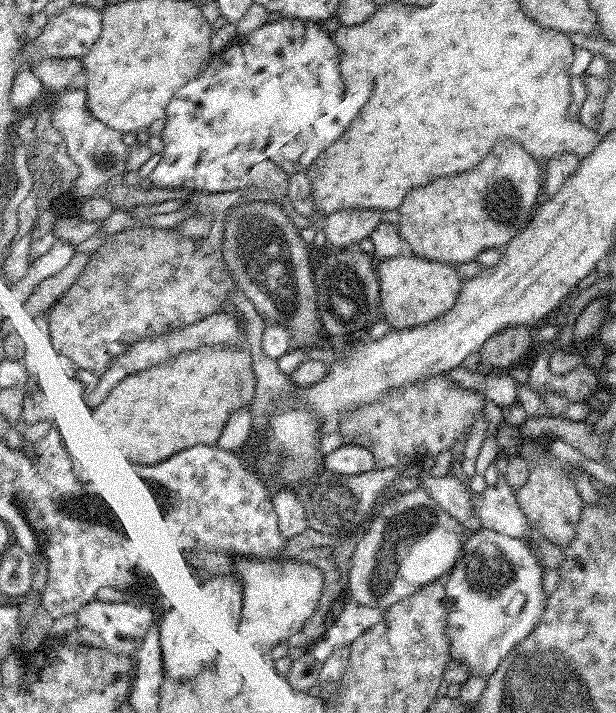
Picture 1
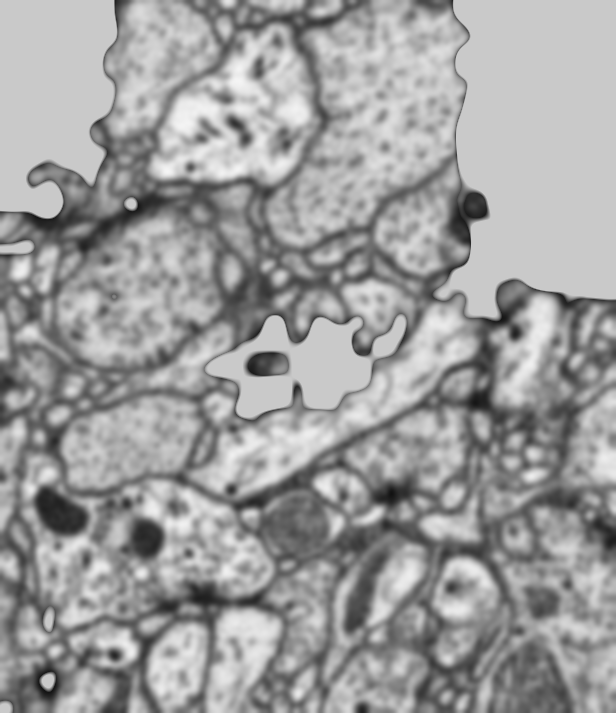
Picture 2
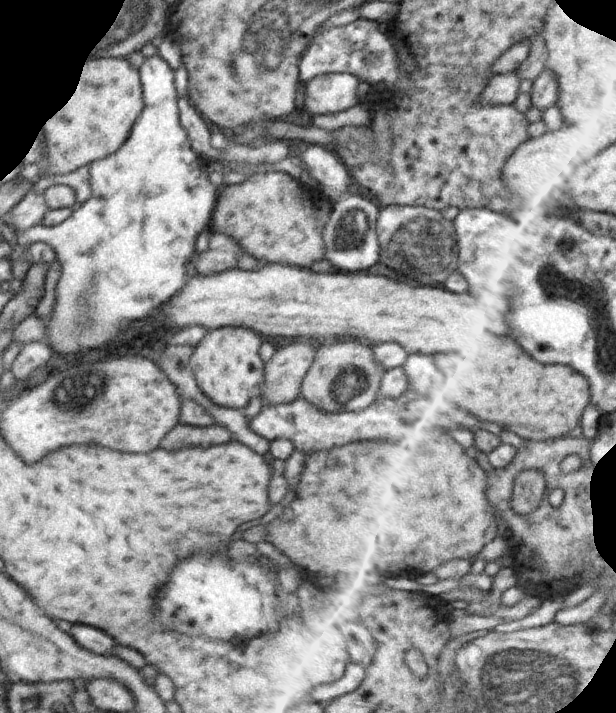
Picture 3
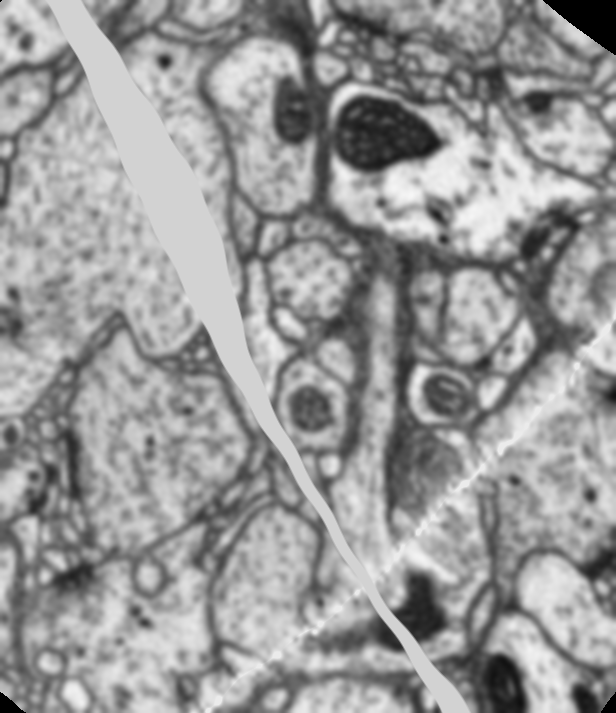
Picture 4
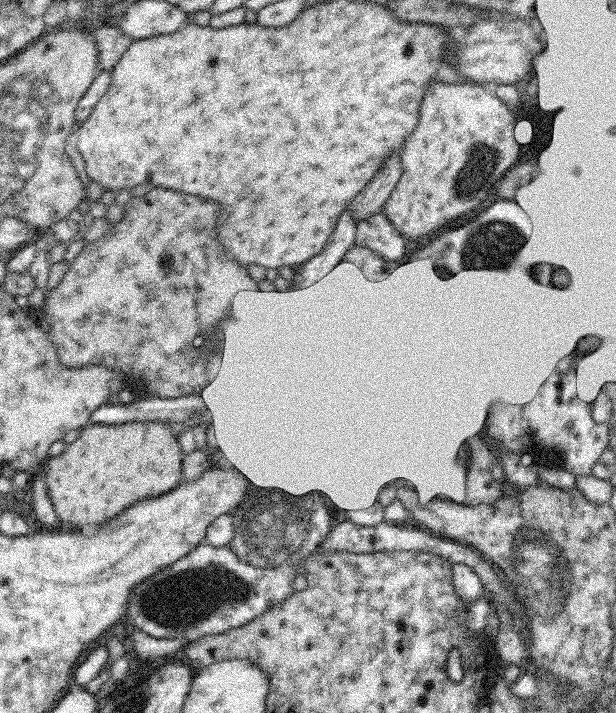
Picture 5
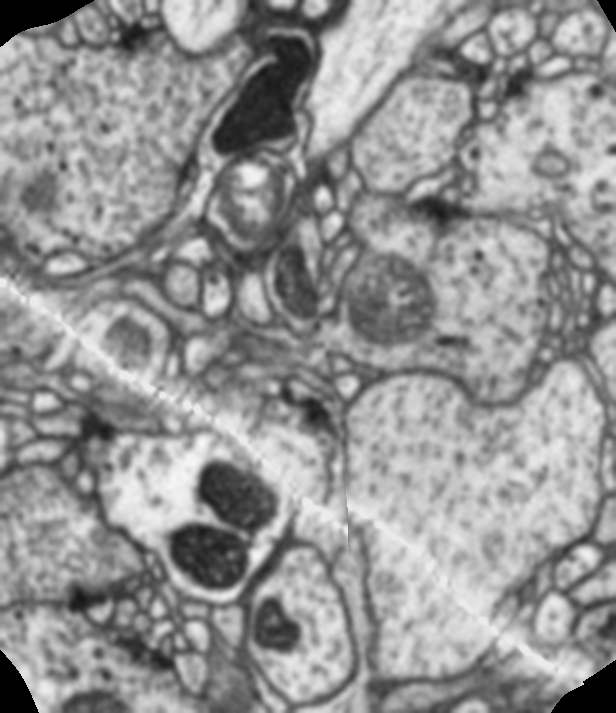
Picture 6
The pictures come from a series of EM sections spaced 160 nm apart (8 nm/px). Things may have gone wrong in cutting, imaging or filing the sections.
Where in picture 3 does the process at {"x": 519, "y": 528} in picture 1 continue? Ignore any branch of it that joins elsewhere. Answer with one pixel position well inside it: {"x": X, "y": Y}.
{"x": 328, "y": 171}

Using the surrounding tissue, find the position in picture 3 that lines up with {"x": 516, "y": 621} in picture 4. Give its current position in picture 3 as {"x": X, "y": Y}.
{"x": 598, "y": 172}

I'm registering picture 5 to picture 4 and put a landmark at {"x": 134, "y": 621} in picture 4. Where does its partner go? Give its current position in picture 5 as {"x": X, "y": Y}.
{"x": 16, "y": 379}

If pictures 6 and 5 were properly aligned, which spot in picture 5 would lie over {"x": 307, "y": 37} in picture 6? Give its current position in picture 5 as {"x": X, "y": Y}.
{"x": 149, "y": 613}

